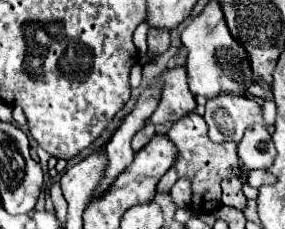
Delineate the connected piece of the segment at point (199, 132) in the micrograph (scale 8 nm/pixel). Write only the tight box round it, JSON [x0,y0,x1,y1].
[157,113,247,213]

